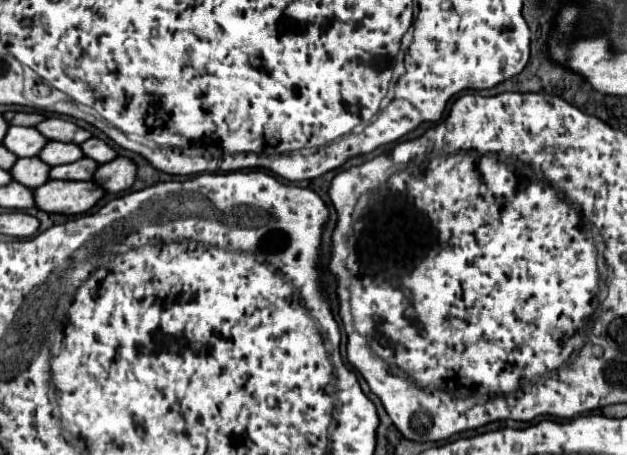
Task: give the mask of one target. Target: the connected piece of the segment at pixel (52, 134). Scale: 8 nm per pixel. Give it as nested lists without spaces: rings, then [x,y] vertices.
[[[52,116],[52,118],[46,118],[42,120],[38,126],[36,126],[48,140],[58,140],[58,142],[74,142],[74,144],[82,144],[86,142],[92,134],[84,128],[80,128],[78,124],[70,122],[70,120],[64,120],[60,116]]]

